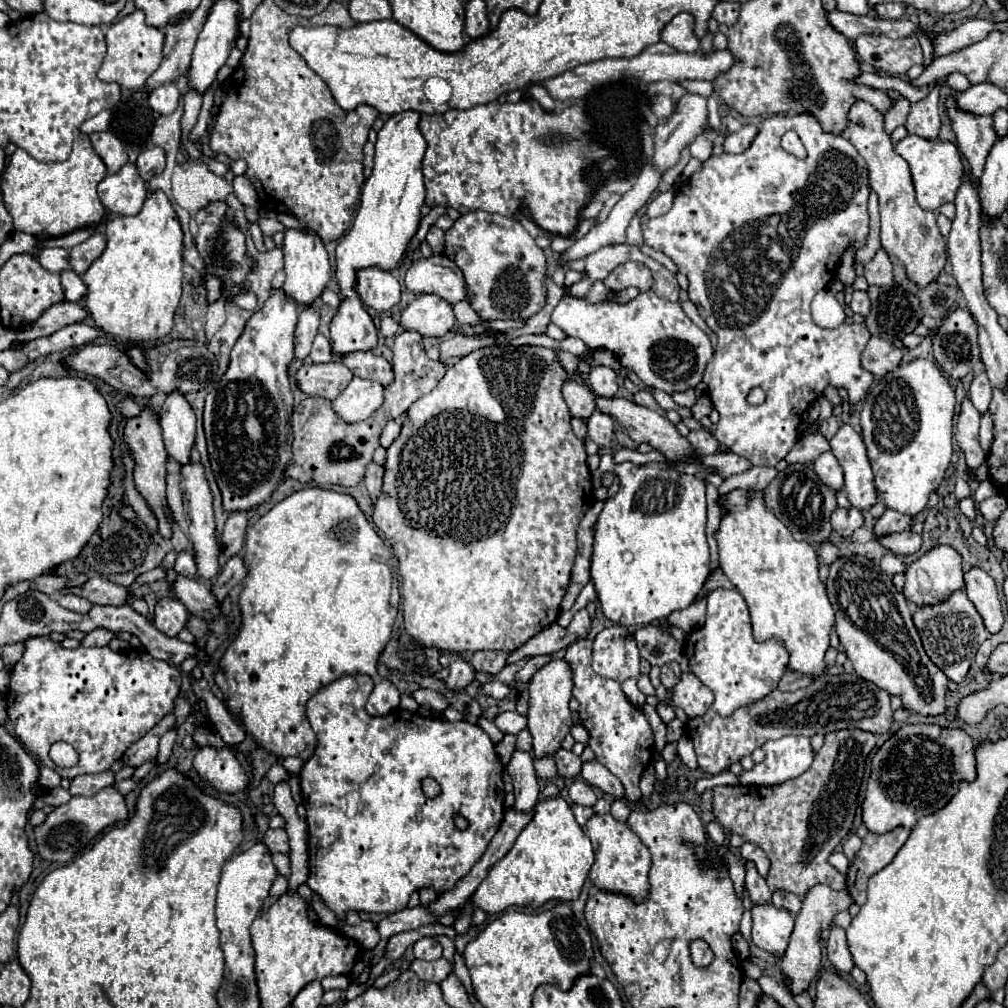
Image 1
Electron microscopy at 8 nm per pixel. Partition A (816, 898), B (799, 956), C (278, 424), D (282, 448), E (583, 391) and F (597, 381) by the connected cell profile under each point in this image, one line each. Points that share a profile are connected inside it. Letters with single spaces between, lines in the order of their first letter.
A B
C D
E
F

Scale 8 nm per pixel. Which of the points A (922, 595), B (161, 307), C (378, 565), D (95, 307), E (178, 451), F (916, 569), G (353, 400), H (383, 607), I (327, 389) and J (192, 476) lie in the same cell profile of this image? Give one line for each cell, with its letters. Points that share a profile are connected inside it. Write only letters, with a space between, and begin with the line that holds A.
A F
B D
C H
E
G
I
J

